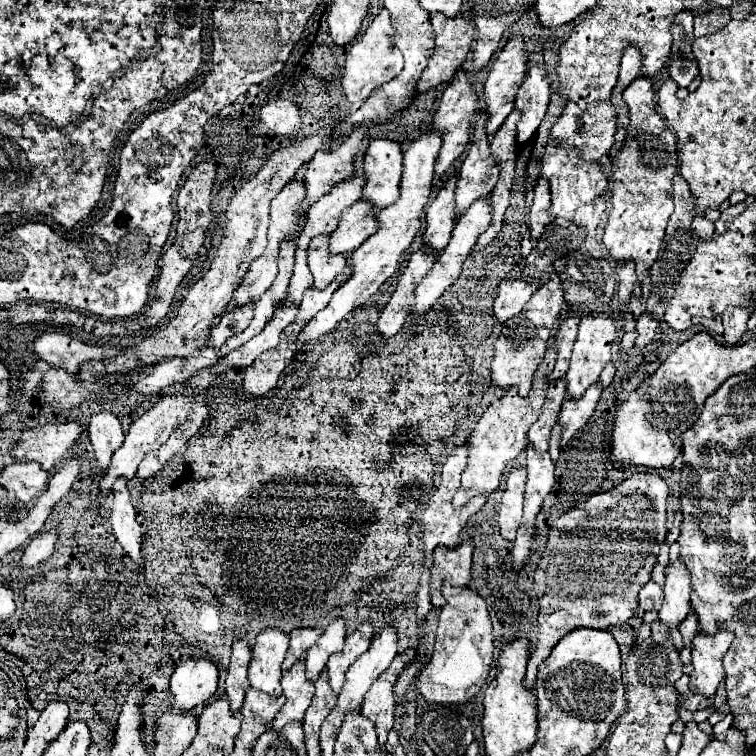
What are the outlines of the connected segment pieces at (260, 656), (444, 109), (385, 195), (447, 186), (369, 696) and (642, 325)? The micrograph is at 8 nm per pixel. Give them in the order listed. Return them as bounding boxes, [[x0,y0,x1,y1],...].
[[249,628,289,696],[433,70,479,182],[363,140,403,208],[425,174,459,250],[361,648,415,746],[635,312,659,348]]

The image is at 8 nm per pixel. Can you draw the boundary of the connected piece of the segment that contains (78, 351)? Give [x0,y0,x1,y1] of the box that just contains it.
[33,334,105,374]

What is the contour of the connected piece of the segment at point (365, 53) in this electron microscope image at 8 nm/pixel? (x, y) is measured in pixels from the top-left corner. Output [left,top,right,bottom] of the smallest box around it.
[341,8,403,112]

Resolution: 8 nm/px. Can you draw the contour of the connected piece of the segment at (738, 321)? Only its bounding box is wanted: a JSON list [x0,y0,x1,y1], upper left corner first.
[723,308,747,346]

